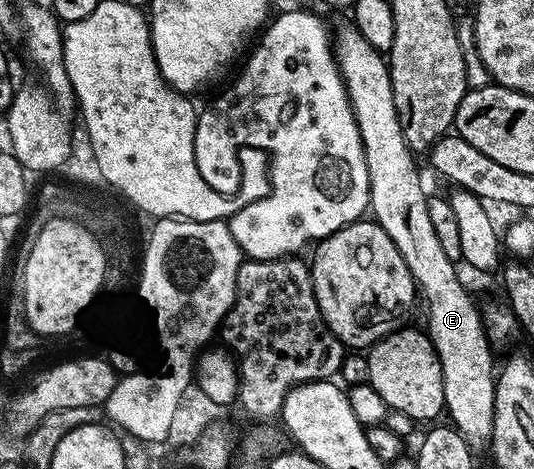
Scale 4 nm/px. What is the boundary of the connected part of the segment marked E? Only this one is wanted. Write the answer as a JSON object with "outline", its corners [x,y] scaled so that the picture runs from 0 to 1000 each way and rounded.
{"outline":[[[650,49],[624,70],[624,111],[635,158],[657,213],[657,235],[669,254],[676,305],[684,322],[684,375],[695,401],[691,454],[736,510],[758,569],[766,569],[783,623],[800,640],[796,708],[807,721],[826,774],[830,861],[843,904],[873,932],[884,951],[910,951],[919,938],[927,883],[927,817],[931,770],[919,763],[923,738],[904,701],[899,652],[875,627],[860,601],[854,559],[826,535],[826,516],[811,495],[800,439],[801,405],[792,405],[785,380],[779,328],[758,305],[743,228],[736,220],[736,186],[728,130],[684,85],[663,49]]]}

